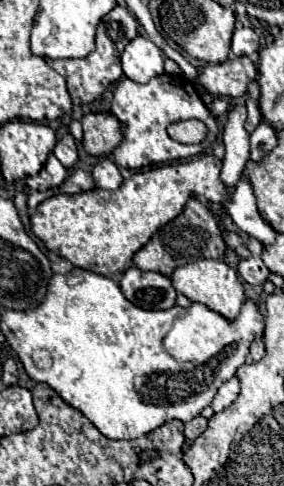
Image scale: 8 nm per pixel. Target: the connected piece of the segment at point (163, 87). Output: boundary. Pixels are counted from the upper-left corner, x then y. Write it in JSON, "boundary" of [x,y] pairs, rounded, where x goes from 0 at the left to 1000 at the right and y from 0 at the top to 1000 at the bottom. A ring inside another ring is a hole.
{"boundary":[[[560,154],[539,158],[525,171],[496,175],[447,158],[433,158],[398,191],[391,204],[391,228],[412,237],[412,245],[440,261],[440,282],[426,298],[405,307],[405,335],[433,348],[496,348],[518,340],[560,340],[560,335],[602,335],[623,327],[708,319],[729,311],[729,302],[750,298],[771,265],[757,241],[736,233],[729,216],[708,208],[694,183],[680,171],[651,158],[616,154]],[[637,245],[701,245],[729,257],[729,282],[694,298],[644,298],[630,290],[609,290],[588,278],[588,257],[637,249]]]}

